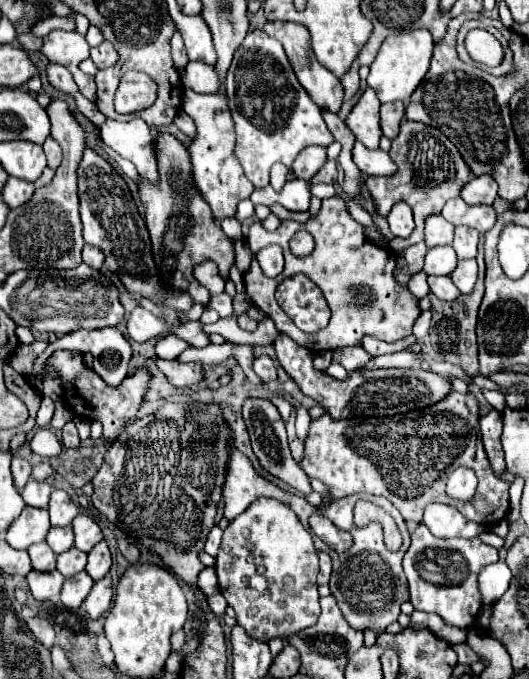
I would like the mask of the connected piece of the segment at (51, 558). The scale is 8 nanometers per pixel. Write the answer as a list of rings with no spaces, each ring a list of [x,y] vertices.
[[[38,542],[34,546],[28,548],[30,560],[32,560],[32,568],[40,570],[40,572],[50,572],[56,568],[56,554],[48,548],[46,542]]]

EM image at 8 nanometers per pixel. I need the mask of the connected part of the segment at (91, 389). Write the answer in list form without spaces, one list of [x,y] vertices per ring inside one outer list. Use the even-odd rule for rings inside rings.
[[[56,350],[56,352],[46,360],[44,370],[42,370],[42,378],[46,378],[50,370],[54,370],[54,372],[58,374],[60,386],[62,386],[64,390],[72,388],[72,392],[74,392],[78,398],[82,398],[82,400],[94,410],[90,418],[92,418],[92,420],[98,420],[98,422],[102,424],[102,428],[104,428],[104,430],[102,430],[102,436],[104,436],[108,442],[114,442],[116,436],[118,436],[118,432],[120,432],[120,428],[126,426],[130,420],[136,418],[136,412],[140,410],[140,406],[142,406],[142,402],[144,402],[144,394],[146,394],[148,384],[150,384],[150,378],[152,378],[152,374],[150,374],[150,370],[148,370],[148,364],[142,362],[142,364],[138,364],[138,366],[134,368],[132,374],[128,374],[128,376],[124,378],[124,382],[122,382],[120,386],[110,388],[110,386],[106,386],[106,382],[102,382],[102,378],[100,378],[98,374],[94,374],[92,368],[88,368],[88,366],[84,364],[82,354],[70,352],[70,350]]]

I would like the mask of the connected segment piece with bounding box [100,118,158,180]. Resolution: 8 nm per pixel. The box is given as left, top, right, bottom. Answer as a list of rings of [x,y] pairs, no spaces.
[[[134,118],[130,122],[106,120],[100,126],[100,136],[122,158],[128,158],[144,178],[158,178],[154,158],[156,132],[150,126],[146,126],[146,122],[142,122],[140,118]]]

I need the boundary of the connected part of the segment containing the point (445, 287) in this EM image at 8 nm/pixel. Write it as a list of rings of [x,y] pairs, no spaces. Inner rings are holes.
[[[428,276],[428,284],[430,284],[430,292],[438,296],[440,300],[454,300],[460,296],[460,290],[452,284],[450,278],[430,278]]]

